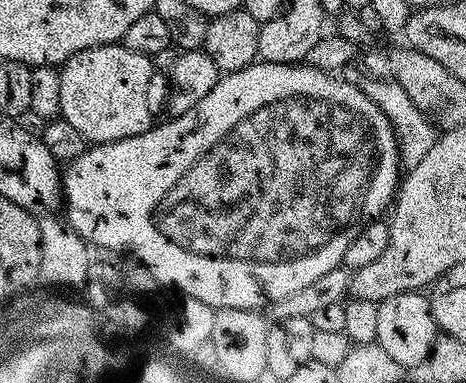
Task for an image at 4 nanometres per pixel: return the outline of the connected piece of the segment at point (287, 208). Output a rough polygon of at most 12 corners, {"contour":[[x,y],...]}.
{"contour":[[306,62],[88,147],[67,227],[263,310],[401,183],[394,126]]}

